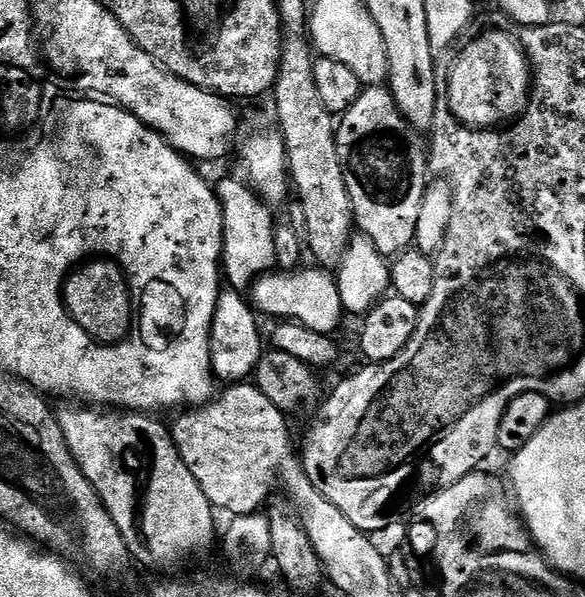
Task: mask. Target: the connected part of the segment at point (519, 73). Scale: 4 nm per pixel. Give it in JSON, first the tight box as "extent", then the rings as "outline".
{"extent":[447,32,531,129],"outline":[[[512,32],[485,33],[457,57],[447,74],[449,106],[462,125],[488,129],[512,122],[529,104],[531,66],[520,41]]]}

